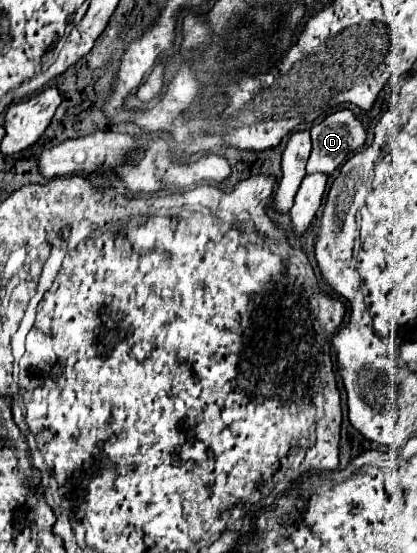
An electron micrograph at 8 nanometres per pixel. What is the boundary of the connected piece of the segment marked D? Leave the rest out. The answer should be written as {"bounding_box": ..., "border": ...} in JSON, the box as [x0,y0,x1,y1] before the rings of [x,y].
{"bounding_box":[306,109,366,175],"border":[[[350,109],[328,115],[320,125],[314,125],[310,133],[312,155],[306,167],[308,173],[332,175],[348,157],[362,149],[366,141],[366,127]]]}

